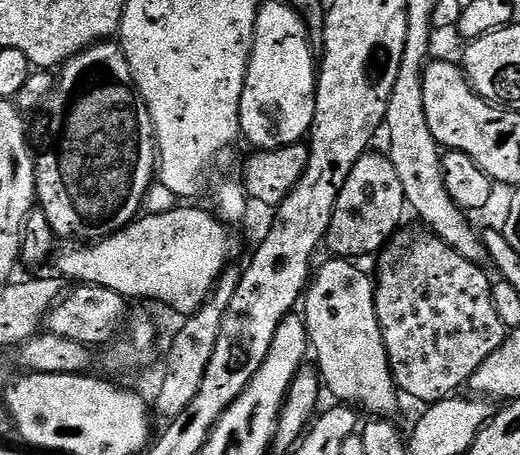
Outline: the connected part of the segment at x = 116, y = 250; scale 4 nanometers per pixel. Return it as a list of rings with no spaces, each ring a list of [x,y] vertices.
[[[180,205],[175,211],[161,215],[144,215],[128,224],[105,239],[97,239],[87,245],[80,245],[77,251],[64,251],[57,254],[56,267],[65,280],[75,281],[80,285],[91,285],[102,289],[114,289],[114,293],[123,295],[125,300],[153,299],[156,303],[165,303],[173,307],[180,317],[187,317],[198,311],[208,298],[217,279],[225,267],[233,262],[232,250],[236,243],[228,236],[229,228],[222,225],[219,218],[207,215],[204,211],[192,207],[196,205]]]

